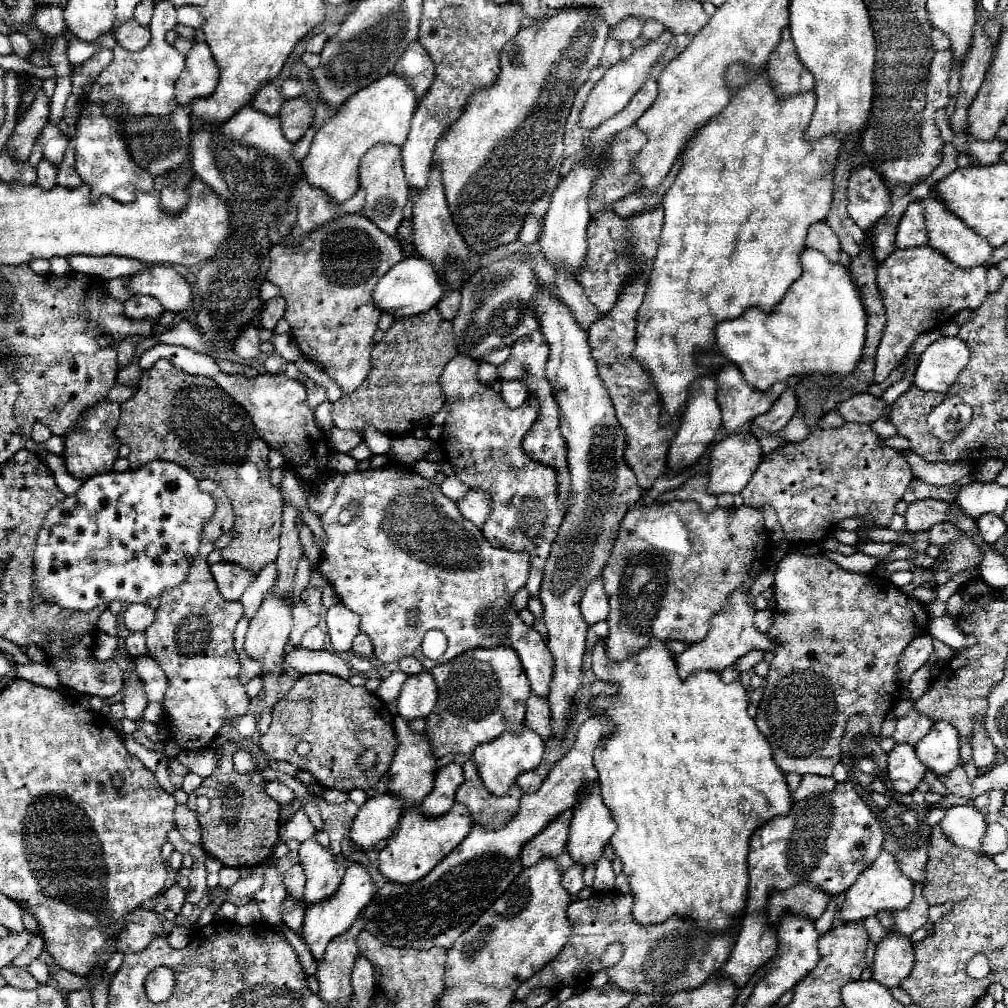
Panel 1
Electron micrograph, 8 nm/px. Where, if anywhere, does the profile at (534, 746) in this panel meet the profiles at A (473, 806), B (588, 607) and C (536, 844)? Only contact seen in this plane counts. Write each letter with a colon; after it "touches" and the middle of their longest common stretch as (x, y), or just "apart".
A: touches (485, 786)
B: apart
C: apart

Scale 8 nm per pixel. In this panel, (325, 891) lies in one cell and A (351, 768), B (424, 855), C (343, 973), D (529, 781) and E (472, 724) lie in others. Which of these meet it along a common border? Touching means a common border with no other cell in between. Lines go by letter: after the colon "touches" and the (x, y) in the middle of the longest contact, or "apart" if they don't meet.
A: apart
B: apart
C: apart
D: apart
E: apart

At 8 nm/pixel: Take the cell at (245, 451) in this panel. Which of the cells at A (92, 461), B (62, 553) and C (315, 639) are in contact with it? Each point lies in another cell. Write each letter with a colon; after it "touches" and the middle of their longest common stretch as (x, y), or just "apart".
A: touches (117, 425)
B: touches (169, 461)
C: apart

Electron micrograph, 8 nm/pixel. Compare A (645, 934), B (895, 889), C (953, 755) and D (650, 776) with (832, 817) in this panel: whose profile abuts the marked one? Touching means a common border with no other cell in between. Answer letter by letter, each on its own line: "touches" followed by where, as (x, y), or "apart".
A: touches (731, 949)
B: touches (862, 871)
C: apart
D: touches (747, 854)

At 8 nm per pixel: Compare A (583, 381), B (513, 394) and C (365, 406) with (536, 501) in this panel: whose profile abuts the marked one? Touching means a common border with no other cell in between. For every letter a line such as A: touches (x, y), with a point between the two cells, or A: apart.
A: touches (550, 551)
B: touches (512, 407)
C: touches (440, 377)

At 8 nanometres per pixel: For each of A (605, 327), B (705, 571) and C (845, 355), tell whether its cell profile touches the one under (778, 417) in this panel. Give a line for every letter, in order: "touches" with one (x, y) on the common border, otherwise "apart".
A: apart
B: apart
C: touches (792, 376)

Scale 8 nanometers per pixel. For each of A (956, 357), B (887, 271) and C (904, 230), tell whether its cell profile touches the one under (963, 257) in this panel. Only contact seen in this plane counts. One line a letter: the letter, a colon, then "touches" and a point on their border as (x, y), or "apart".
A: apart
B: touches (953, 261)
C: touches (924, 221)

